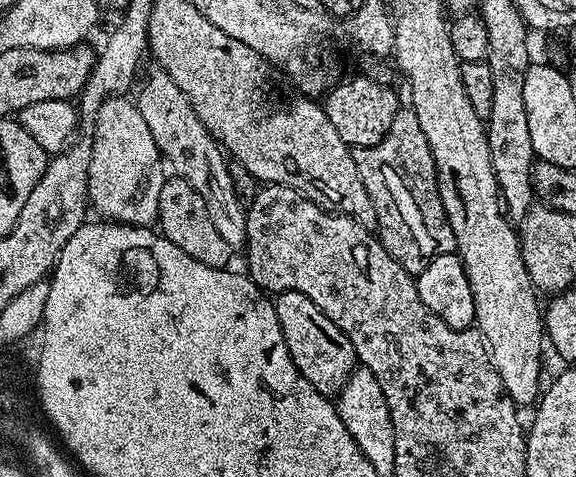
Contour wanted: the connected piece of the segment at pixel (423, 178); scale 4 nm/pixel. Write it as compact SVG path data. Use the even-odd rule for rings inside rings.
M401 108L393 116L393 124L389 124L389 132L377 144L372 146L360 146L354 151L355 160L365 158L369 164L371 160L387 160L389 166L397 166L397 172L401 176L409 178L409 188L417 202L421 204L421 212L425 218L425 224L429 224L431 234L431 252L437 256L456 253L453 228L445 216L445 208L441 204L439 185L435 179L435 165L433 164L433 152L429 148L429 140L425 140L425 132L421 132L421 123L417 121L415 111L410 108Z

